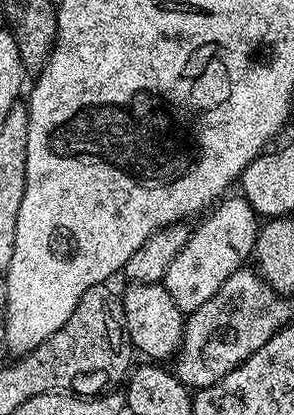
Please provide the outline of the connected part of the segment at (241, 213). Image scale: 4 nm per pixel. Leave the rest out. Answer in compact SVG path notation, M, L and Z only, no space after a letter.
M224 196L202 218L204 221L191 229L191 238L187 240L185 247L181 247L181 251L177 251L177 259L169 263L163 276L161 283L167 288L169 295L173 295L173 303L177 303L177 307L185 315L197 311L197 307L201 307L205 299L213 299L221 283L225 283L229 275L244 268L252 260L261 218L243 196L231 196Z

